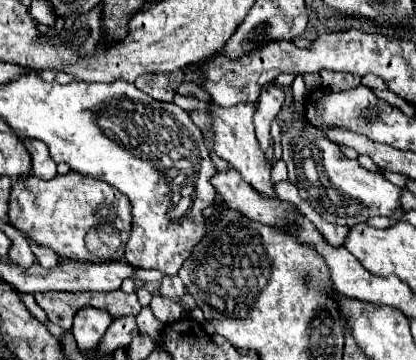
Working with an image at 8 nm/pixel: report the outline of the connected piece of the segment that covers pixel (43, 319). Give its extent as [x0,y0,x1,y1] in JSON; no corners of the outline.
[21,294,47,324]

